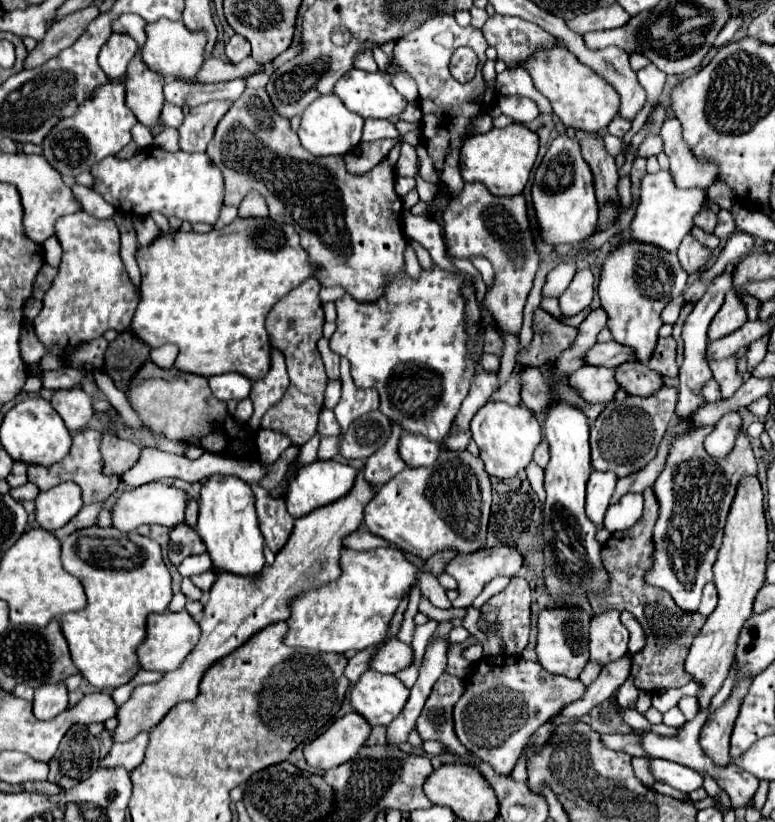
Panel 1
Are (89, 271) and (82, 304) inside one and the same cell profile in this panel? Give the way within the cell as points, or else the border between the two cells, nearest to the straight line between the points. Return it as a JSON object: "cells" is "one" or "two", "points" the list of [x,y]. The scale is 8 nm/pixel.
{"cells":"one","points":[[91,287]]}

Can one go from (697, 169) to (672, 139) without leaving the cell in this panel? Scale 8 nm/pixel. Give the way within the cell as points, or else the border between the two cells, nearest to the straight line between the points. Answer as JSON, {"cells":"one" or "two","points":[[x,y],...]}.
{"cells":"one","points":[[682,156]]}

